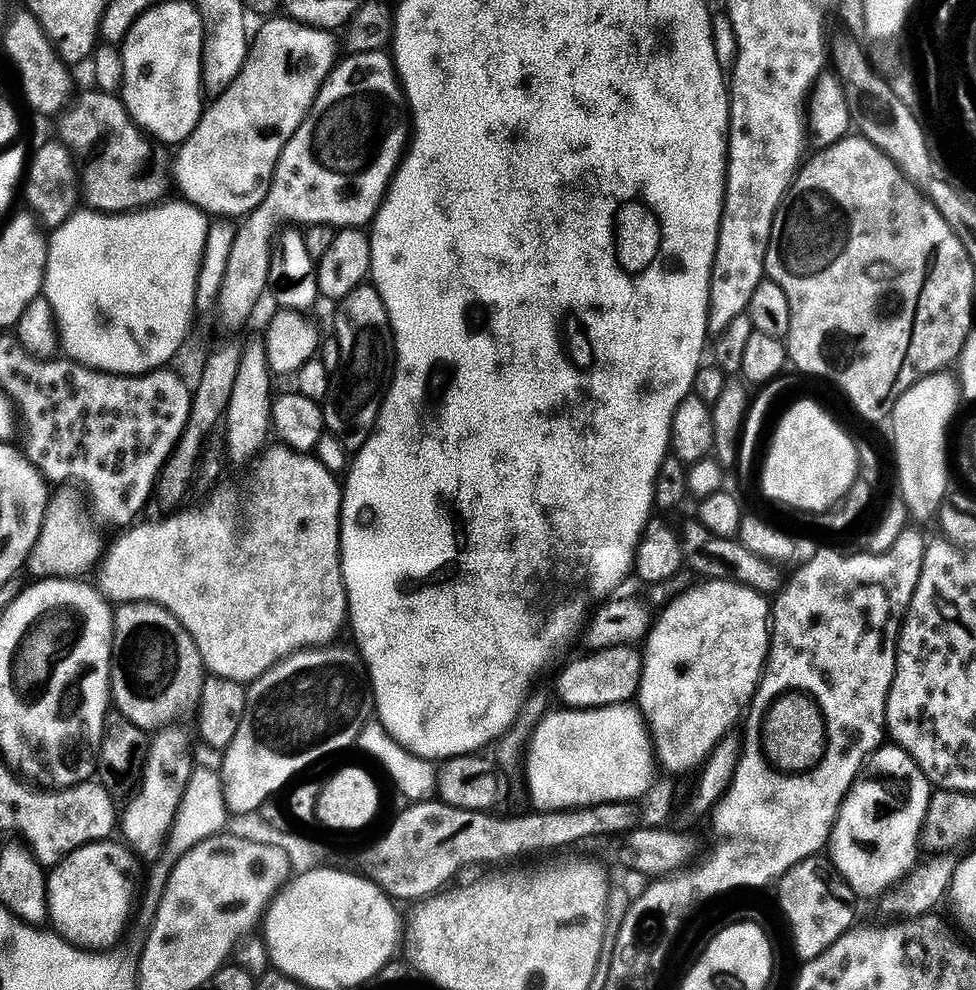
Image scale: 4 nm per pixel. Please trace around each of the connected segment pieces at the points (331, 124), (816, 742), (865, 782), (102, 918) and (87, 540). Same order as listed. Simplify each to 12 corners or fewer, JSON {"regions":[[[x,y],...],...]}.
{"regions":[[[387,51],[341,59],[236,229],[223,311],[285,226],[371,225],[410,140]],[[804,698],[765,708],[760,749],[784,776],[816,776],[834,728]],[[906,750],[869,756],[836,816],[857,897],[917,866],[933,784]],[[115,839],[48,875],[60,939],[104,950],[134,916],[132,860]],[[53,495],[28,555],[36,580],[91,573],[100,540]]]}

